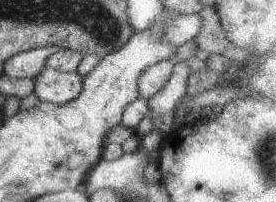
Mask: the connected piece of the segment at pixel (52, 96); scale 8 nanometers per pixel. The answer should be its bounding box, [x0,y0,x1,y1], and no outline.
[34,67,83,106]

